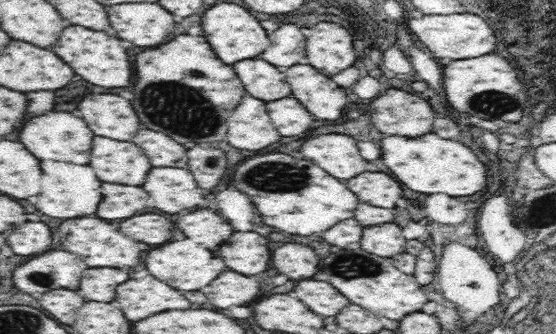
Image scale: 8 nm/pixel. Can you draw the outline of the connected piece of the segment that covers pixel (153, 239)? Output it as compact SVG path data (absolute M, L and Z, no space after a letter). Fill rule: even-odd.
M145 213L145 215L135 215L131 219L125 219L121 223L121 231L127 237L147 245L163 245L173 239L175 225L163 215Z

